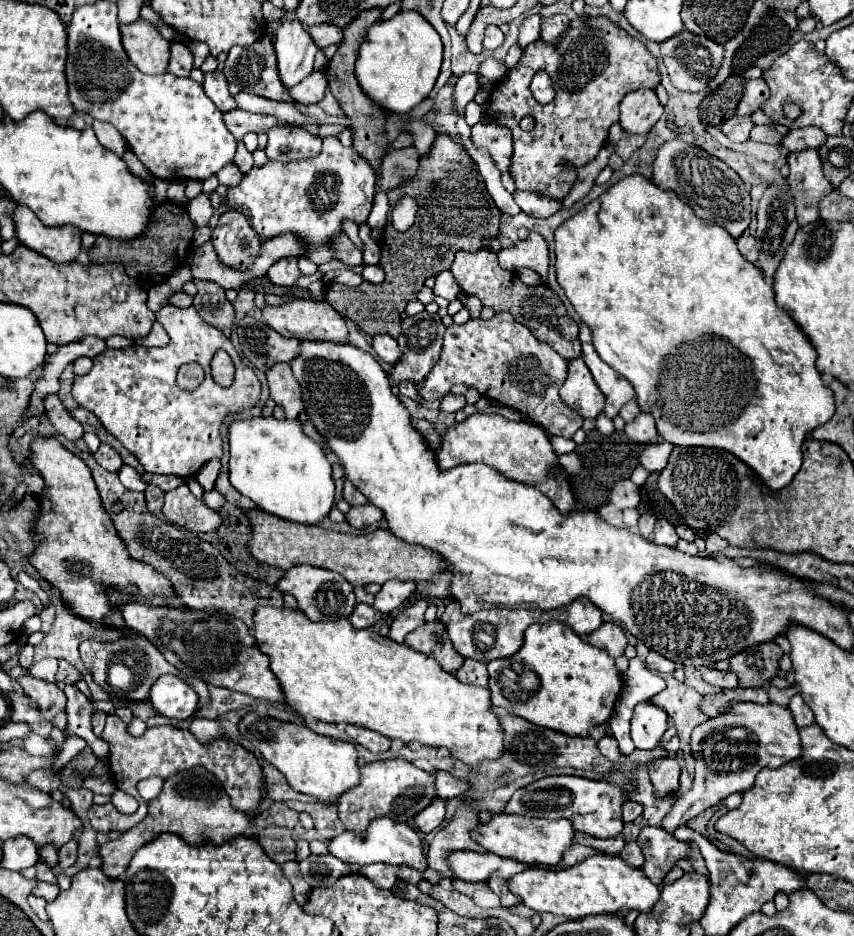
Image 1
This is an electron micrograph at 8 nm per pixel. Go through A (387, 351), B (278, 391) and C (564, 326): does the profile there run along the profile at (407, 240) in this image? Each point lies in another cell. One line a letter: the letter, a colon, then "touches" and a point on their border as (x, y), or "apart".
A: touches (386, 335)
B: apart
C: touches (463, 250)

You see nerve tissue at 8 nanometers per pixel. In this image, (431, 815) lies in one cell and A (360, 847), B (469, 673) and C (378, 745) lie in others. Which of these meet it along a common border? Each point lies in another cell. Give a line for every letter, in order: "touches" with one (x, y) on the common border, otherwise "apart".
A: touches (417, 830)
B: apart
C: apart

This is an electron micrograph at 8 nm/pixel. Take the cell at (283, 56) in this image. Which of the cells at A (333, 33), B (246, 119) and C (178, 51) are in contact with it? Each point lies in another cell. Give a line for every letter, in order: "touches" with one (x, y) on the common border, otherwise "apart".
A: touches (312, 38)
B: apart
C: apart

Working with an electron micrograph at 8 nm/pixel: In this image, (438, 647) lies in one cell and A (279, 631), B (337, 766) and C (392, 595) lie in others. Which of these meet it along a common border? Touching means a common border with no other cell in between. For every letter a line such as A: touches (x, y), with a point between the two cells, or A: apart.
A: touches (429, 655)
B: apart
C: apart

